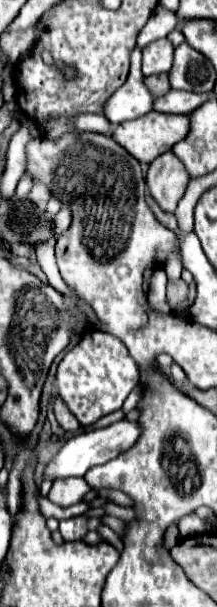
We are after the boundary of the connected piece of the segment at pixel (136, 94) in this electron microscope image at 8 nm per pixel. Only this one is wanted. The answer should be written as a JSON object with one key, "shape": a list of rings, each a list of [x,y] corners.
{"shape":[[[135,47],[131,51],[131,71],[123,87],[119,87],[111,97],[109,103],[105,103],[103,115],[109,119],[109,123],[119,125],[123,121],[137,119],[141,115],[147,115],[153,109],[153,97],[143,85],[143,73],[141,73],[141,49]]]}

